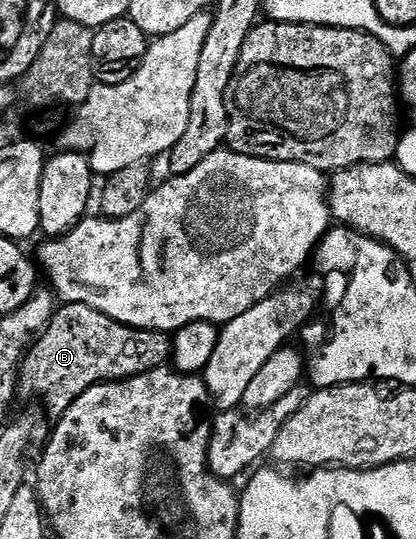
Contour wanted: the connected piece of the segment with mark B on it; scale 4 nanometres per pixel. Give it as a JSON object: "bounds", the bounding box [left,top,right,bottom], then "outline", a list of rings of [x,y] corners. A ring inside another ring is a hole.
{"bounds":[18,302,172,416],"outline":[[[68,302],[56,309],[51,323],[28,350],[18,393],[23,398],[40,398],[49,413],[62,416],[89,388],[166,367],[172,358],[170,333],[126,326],[85,304]]]}

